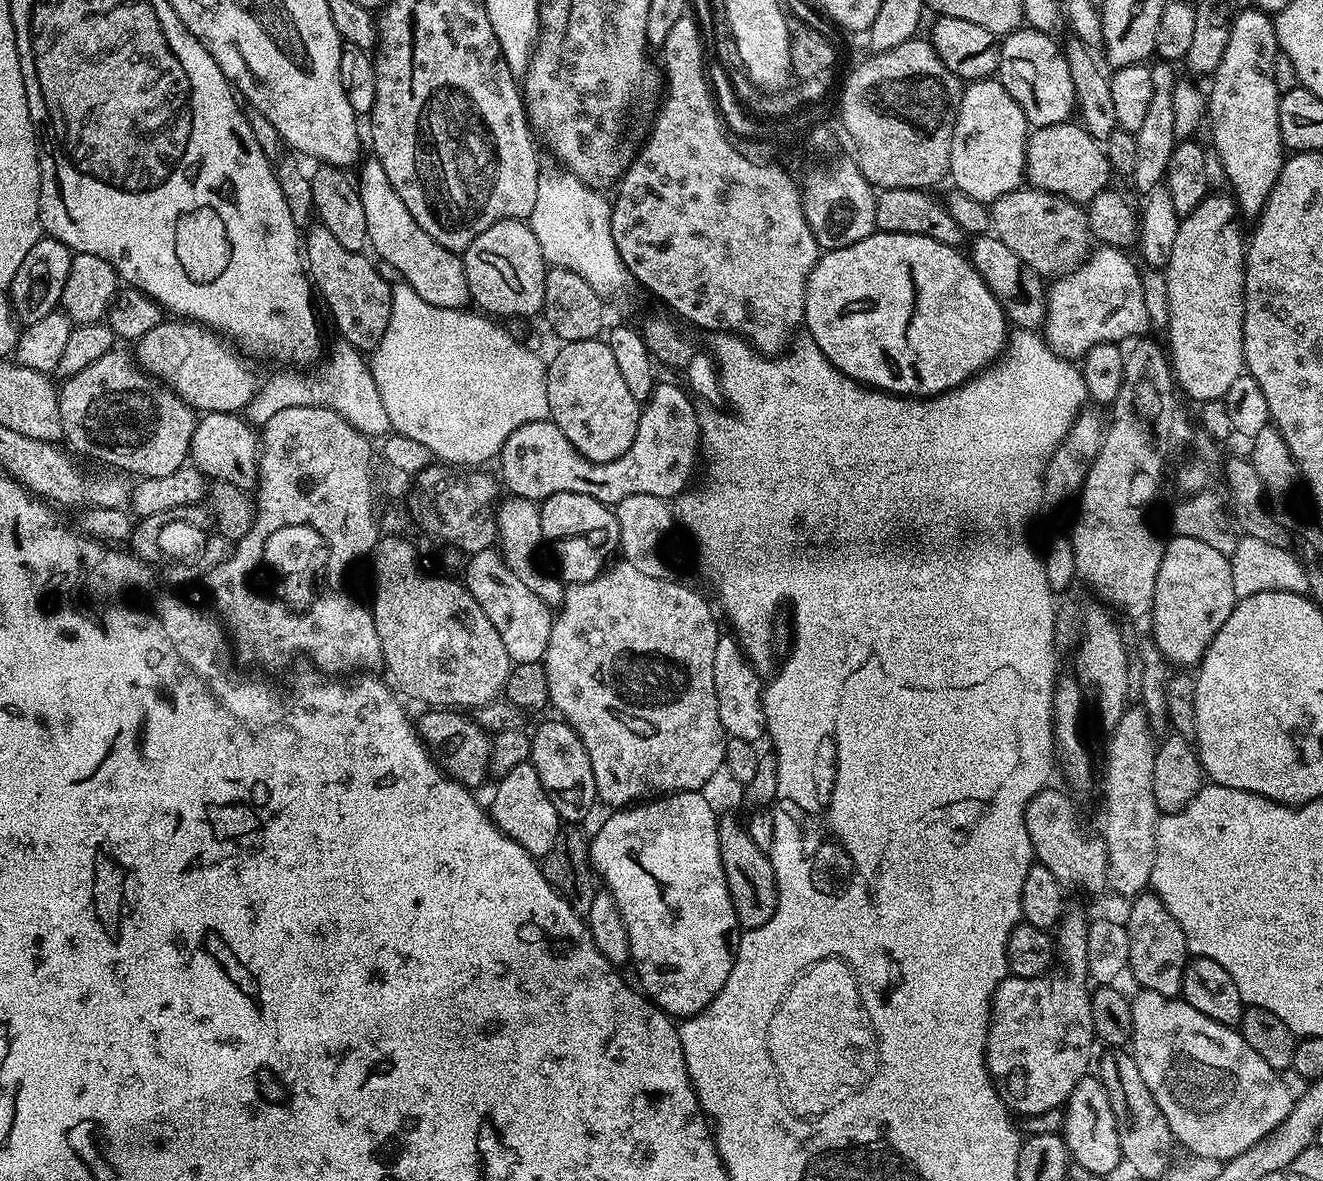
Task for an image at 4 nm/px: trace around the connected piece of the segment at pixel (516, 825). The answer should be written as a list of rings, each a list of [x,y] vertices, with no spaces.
[[[532,763],[519,764],[510,769],[505,776],[499,777],[496,793],[492,796],[490,815],[492,821],[500,827],[500,831],[518,846],[537,858],[543,858],[554,846],[554,838],[560,832],[562,821],[558,810],[554,810],[554,802],[546,794],[542,786],[542,778],[538,778],[538,770]]]

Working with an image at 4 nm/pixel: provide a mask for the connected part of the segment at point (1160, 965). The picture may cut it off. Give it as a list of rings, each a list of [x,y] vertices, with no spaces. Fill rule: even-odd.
[[[1145,890],[1129,904],[1132,905],[1128,908],[1126,927],[1130,934],[1130,976],[1137,980],[1140,988],[1154,990],[1154,994],[1179,997],[1182,993],[1184,971],[1190,959],[1182,926],[1178,926],[1174,914],[1166,910],[1162,898],[1155,891]]]

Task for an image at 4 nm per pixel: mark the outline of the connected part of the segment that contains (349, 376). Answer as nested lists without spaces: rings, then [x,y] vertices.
[[[337,339],[334,342],[327,353],[328,358],[326,356],[316,369],[299,370],[294,366],[284,366],[278,368],[265,383],[263,381],[256,396],[243,409],[242,414],[247,422],[255,428],[262,428],[274,418],[275,413],[290,406],[318,406],[342,414],[355,429],[369,438],[388,436],[392,432],[392,423],[382,403],[382,396],[378,393],[377,383],[374,382],[371,365],[363,353],[345,340]]]

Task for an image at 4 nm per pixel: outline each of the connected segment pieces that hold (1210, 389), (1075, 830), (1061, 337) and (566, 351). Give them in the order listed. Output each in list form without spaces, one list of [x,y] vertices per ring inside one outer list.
[[[1209,194],[1204,201],[1183,217],[1178,236],[1171,249],[1168,274],[1168,344],[1175,383],[1197,402],[1223,398],[1234,378],[1245,371],[1244,366],[1244,257],[1245,237],[1240,237],[1240,220],[1236,201],[1231,195]]]
[[[1063,787],[1044,788],[1026,806],[1026,830],[1030,833],[1032,855],[1065,889],[1089,888],[1100,892],[1109,887],[1108,851],[1104,845],[1103,835],[1087,836],[1080,820],[1076,817],[1076,804],[1067,796]]]
[[[1096,246],[1089,251],[1088,259],[1079,264],[1072,272],[1055,277],[1047,289],[1048,309],[1044,315],[1042,335],[1054,354],[1063,360],[1079,361],[1094,346],[1131,341],[1143,337],[1148,328],[1148,300],[1144,297],[1144,284],[1140,281],[1140,272],[1129,253],[1122,248]]]
[[[597,338],[582,342],[564,342],[559,345],[556,357],[547,361],[548,377],[546,378],[546,402],[550,419],[556,423],[558,430],[566,434],[570,446],[578,450],[586,458],[599,464],[614,462],[630,450],[634,438],[638,434],[638,422],[642,411],[641,401],[630,394],[626,381],[622,378],[614,354],[610,350],[607,339]]]

